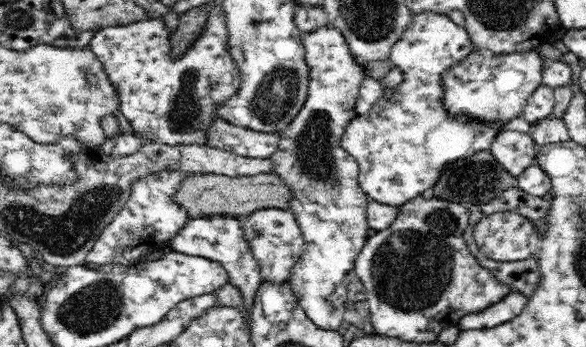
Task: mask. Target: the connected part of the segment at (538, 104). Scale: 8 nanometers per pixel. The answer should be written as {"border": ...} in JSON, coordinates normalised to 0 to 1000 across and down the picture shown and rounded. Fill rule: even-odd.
{"border":[[[925,242],[891,317],[889,334],[863,354],[860,378],[877,375],[906,386],[906,369],[942,340],[949,300],[947,259]]]}

